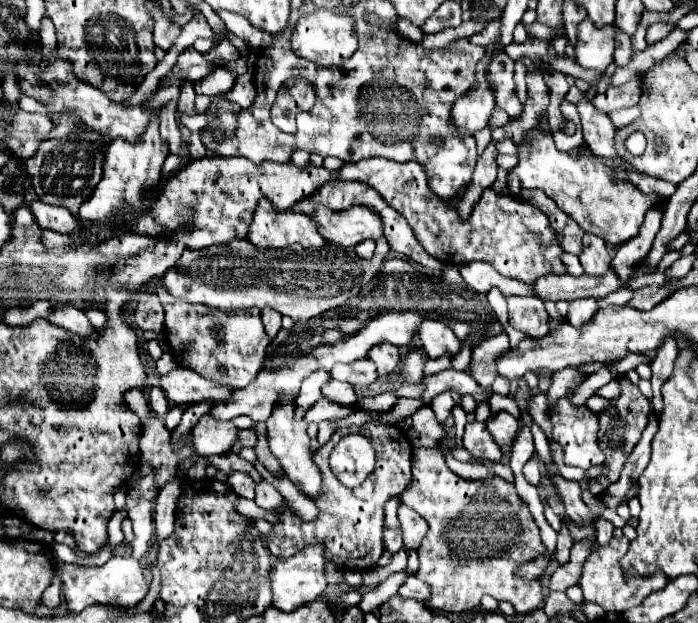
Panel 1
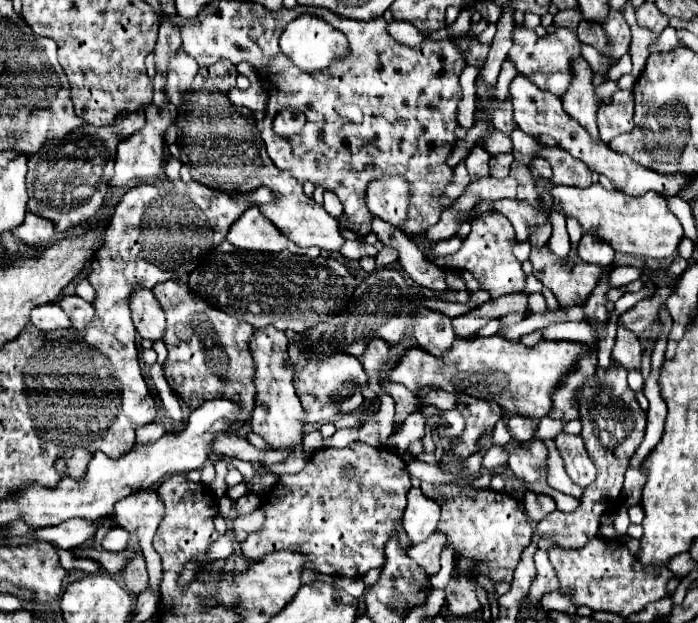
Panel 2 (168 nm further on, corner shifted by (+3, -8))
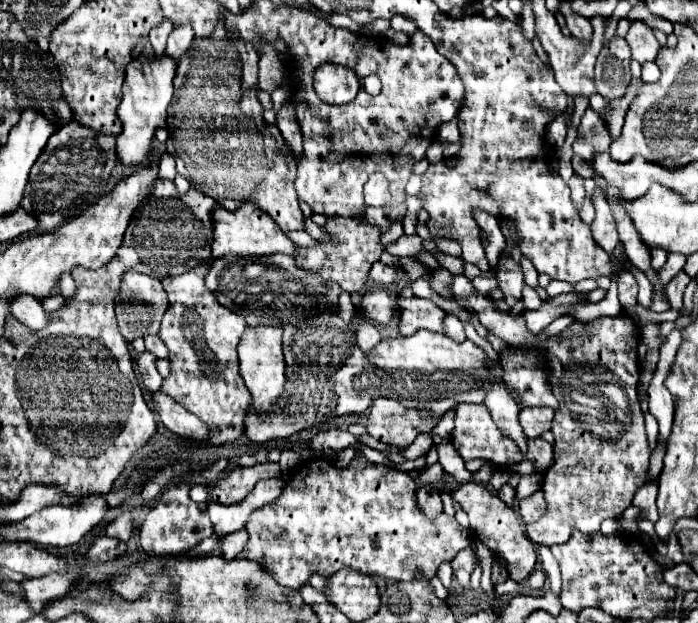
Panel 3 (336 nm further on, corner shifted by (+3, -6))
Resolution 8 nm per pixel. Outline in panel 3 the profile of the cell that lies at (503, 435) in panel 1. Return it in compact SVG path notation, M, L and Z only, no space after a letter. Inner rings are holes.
M523 408L519 412L519 422L527 438L537 438L551 428L553 410L549 408Z

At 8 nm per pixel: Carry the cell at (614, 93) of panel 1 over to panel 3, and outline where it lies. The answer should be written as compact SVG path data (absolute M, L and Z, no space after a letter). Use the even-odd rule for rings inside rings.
M587 108L579 126L581 126L581 136L587 140L587 146L577 146L577 142L575 142L573 144L575 154L579 154L583 160L589 162L593 150L609 150L609 144L613 138L609 134L609 126L601 114Z

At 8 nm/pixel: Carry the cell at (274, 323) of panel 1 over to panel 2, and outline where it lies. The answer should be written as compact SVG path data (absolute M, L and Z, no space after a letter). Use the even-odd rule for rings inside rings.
M273 326L255 330L249 340L249 350L253 356L253 366L255 366L255 388L257 388L251 428L255 434L267 440L275 450L291 446L291 444L301 444L303 426L305 426L303 424L305 412L293 388L293 368L289 366L287 348L289 348L289 340L285 332L279 332Z

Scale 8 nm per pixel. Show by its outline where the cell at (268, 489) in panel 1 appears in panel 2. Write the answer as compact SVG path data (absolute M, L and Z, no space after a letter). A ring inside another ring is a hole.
M253 512L251 516L245 516L245 518L239 518L239 522L237 522L237 518L231 522L231 532L235 534L235 540L241 544L243 540L245 540L245 536L249 536L251 532L257 532L261 526L263 526L263 520L265 520L265 516L263 516L263 512Z

